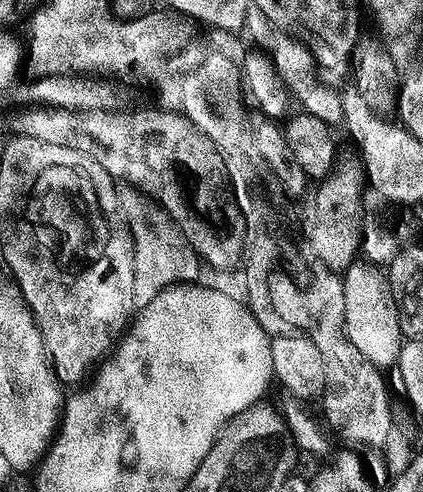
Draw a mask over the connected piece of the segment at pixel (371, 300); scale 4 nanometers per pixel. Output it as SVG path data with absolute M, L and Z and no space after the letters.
M364 262L349 265L343 273L345 332L349 342L380 370L395 367L404 343L396 314L395 300L387 279Z

